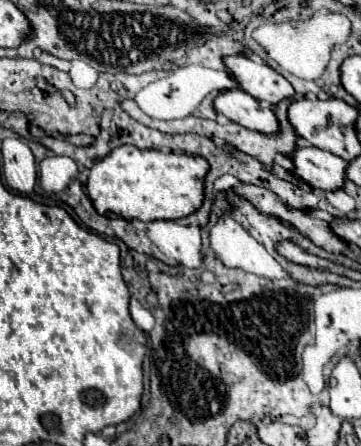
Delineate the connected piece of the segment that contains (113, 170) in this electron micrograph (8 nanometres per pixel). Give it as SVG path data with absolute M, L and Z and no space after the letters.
M120 145L108 155L96 159L90 167L86 189L94 209L100 215L116 215L122 219L180 219L202 205L204 175L208 163L194 155L162 153L154 149L138 149L134 145Z

